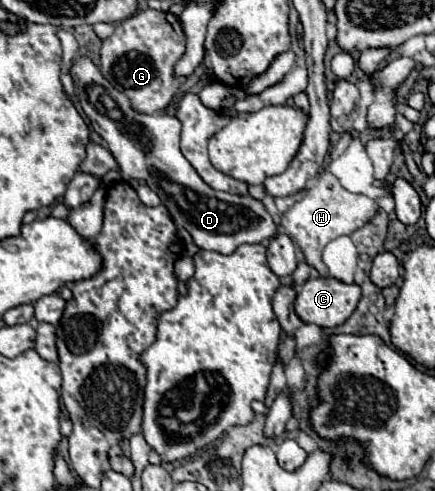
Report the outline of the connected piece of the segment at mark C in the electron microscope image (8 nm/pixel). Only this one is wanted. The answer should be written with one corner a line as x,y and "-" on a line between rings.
309,279
297,287
295,313
303,323
319,327
341,325
357,307
361,291
355,283
347,285
337,279

